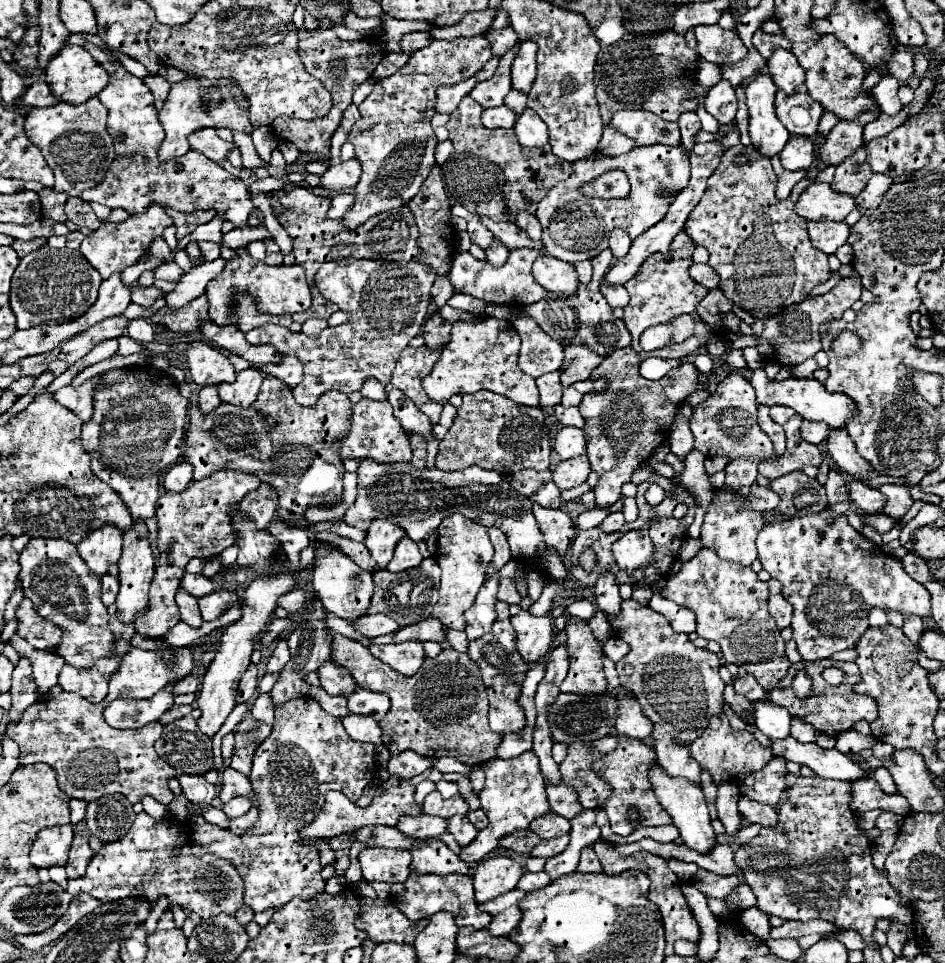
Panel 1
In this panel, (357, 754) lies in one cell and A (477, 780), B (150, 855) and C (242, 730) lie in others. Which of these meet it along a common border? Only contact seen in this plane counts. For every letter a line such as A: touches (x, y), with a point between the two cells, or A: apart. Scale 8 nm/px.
A: apart
B: touches (235, 868)
C: touches (255, 750)

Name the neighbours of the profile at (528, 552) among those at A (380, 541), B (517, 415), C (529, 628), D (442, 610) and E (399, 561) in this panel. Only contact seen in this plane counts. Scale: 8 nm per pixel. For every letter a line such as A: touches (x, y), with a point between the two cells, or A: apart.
A: touches (391, 520)
B: touches (470, 466)
C: apart
D: touches (465, 516)
E: touches (411, 538)

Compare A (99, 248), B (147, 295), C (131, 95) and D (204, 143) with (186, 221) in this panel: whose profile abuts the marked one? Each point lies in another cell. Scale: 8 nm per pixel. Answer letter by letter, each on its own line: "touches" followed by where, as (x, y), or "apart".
A: touches (170, 216)
B: apart
C: touches (191, 212)
D: apart

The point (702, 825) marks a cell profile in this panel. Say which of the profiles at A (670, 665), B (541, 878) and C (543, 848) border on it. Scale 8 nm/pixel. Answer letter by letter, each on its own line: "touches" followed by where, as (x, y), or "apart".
A: touches (676, 776)
B: apart
C: apart

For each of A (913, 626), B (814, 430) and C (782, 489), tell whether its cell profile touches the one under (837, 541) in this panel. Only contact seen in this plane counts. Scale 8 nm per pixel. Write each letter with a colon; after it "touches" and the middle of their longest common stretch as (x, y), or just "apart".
A: touches (915, 615)
B: apart
C: touches (807, 513)

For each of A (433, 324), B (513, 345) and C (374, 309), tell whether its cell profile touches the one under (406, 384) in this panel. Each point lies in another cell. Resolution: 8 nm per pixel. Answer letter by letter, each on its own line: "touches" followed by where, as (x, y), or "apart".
A: touches (433, 348)
B: touches (427, 374)
C: touches (395, 364)

